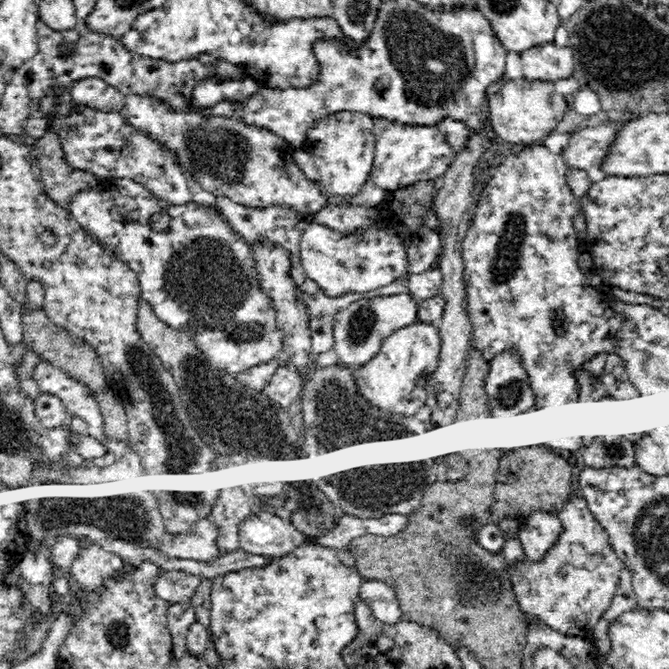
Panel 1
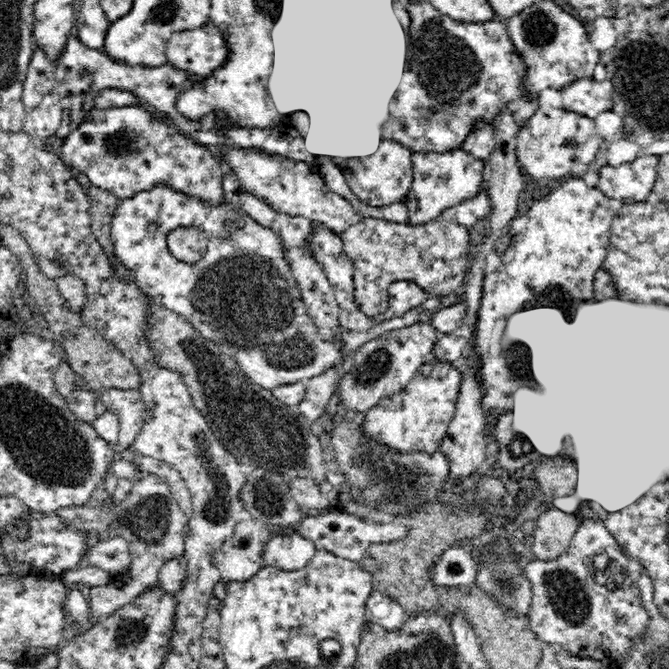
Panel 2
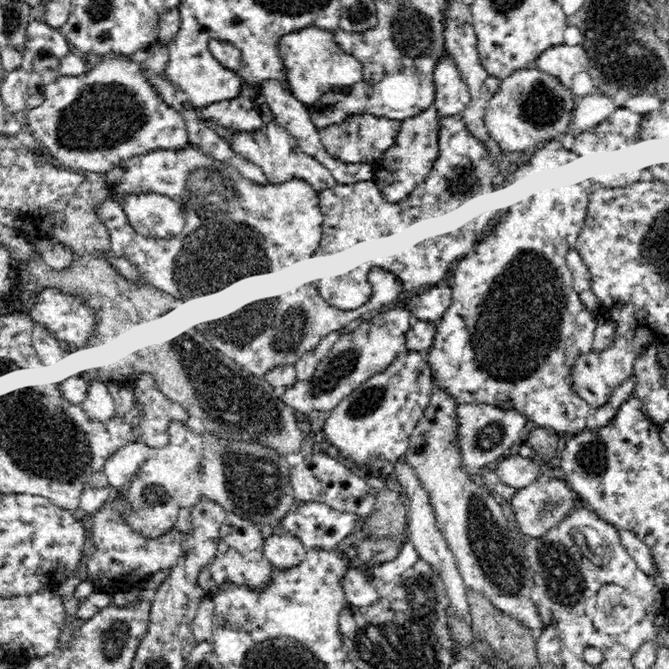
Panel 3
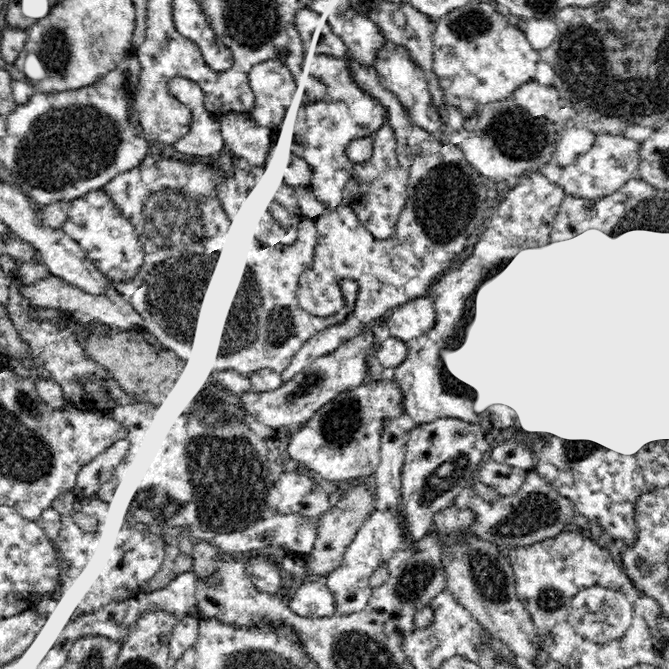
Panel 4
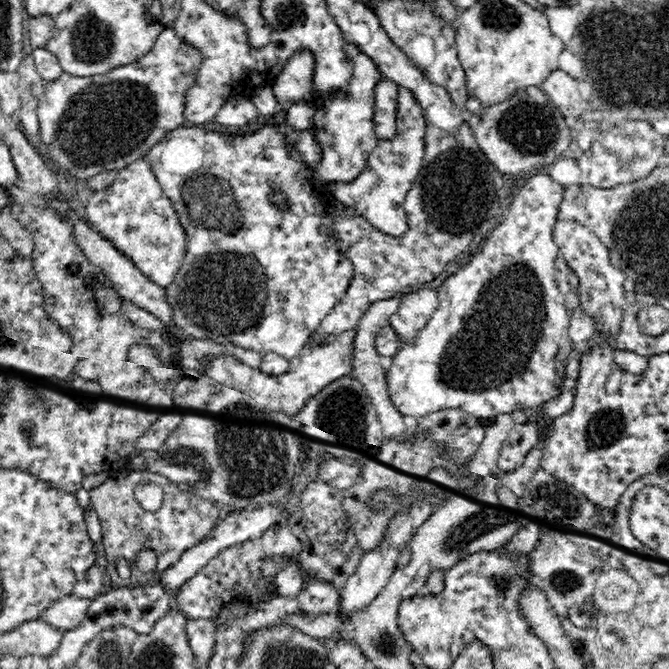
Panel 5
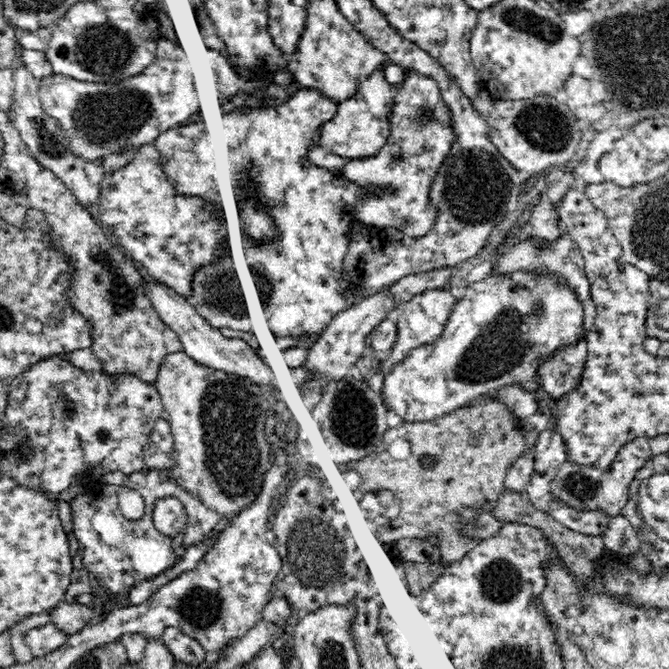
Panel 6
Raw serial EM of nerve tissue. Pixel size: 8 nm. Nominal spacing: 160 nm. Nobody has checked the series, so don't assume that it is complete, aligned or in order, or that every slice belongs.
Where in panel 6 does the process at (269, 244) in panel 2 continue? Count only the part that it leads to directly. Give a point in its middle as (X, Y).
(292, 286)

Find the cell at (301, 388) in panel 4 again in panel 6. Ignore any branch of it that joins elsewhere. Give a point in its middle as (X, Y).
(210, 347)

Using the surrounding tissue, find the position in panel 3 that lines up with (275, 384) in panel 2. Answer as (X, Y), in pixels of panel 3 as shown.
(262, 374)

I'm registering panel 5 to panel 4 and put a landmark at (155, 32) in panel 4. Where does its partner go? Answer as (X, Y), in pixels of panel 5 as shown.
(189, 10)

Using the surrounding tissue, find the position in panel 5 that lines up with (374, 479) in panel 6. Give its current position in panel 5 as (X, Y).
(381, 474)

